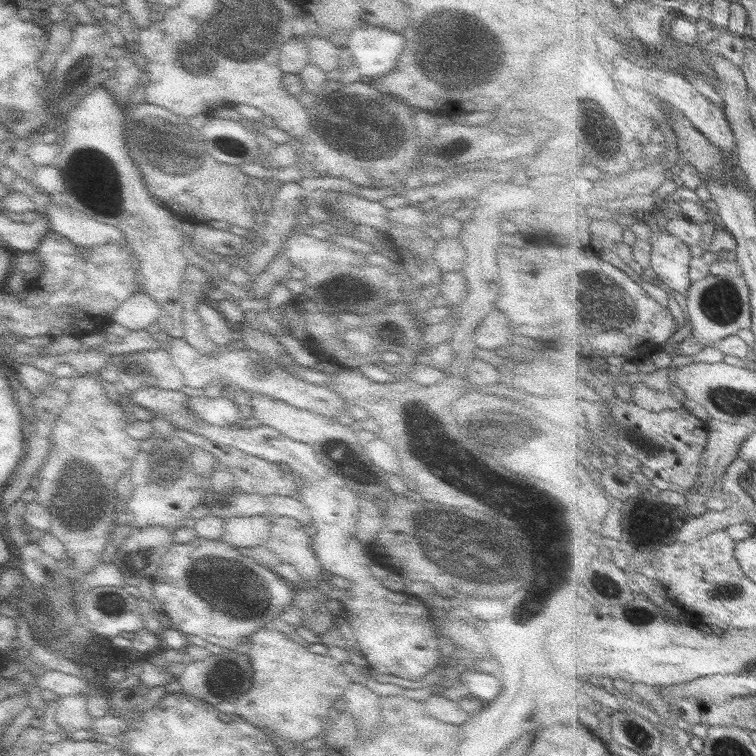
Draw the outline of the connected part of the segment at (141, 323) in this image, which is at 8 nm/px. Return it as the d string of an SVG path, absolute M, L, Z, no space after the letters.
M142 290L130 296L114 312L113 322L122 324L131 331L154 330L158 316L160 316L160 305L145 290Z

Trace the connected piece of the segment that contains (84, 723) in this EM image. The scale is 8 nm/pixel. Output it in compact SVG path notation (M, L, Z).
M85 694L58 699L54 716L62 732L71 734L76 730L92 730L95 718L88 711L88 700L90 697Z

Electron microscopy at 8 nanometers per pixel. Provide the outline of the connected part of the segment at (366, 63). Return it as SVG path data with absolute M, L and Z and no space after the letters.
M358 26L347 40L349 66L360 68L360 78L376 78L390 74L406 48L404 34L389 28Z

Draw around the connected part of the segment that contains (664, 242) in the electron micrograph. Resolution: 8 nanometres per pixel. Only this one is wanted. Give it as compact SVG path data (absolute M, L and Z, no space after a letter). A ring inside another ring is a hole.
M654 232L650 242L654 246L654 250L651 250L652 268L659 276L658 278L662 278L668 288L672 288L674 294L684 302L688 298L688 292L690 292L693 283L690 275L693 260L692 252L690 252L691 246L686 244L681 238L673 234L666 234L666 232Z

